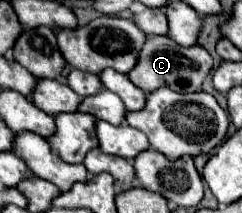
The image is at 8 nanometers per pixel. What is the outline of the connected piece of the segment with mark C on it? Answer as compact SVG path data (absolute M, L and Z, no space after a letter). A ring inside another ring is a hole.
M147 36L147 42L139 54L139 62L135 66L135 70L131 70L127 76L129 80L139 86L145 92L157 90L157 88L171 88L175 92L199 92L203 80L207 78L207 74L213 70L213 58L209 56L209 52L195 44L191 48L183 48L179 44L175 44L175 40L171 40L169 36Z

